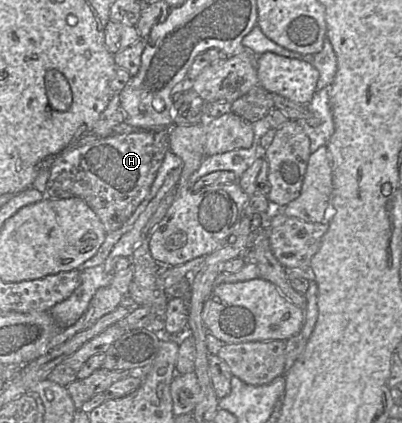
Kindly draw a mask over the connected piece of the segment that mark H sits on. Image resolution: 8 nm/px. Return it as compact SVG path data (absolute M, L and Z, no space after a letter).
M170 128L112 134L58 157L50 168L45 197L81 198L97 214L106 233L120 229L146 198L169 150Z

